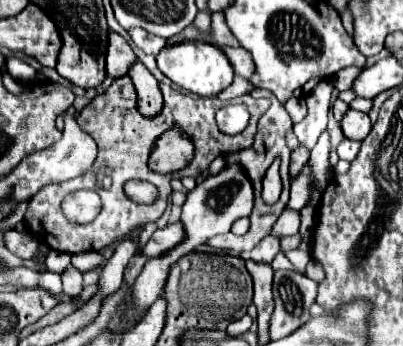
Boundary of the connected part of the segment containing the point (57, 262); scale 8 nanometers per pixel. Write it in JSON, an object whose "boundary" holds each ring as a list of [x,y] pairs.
{"boundary":[[[50,252],[46,256],[46,266],[48,266],[50,272],[62,274],[70,266],[70,254],[66,254],[66,252]]]}

